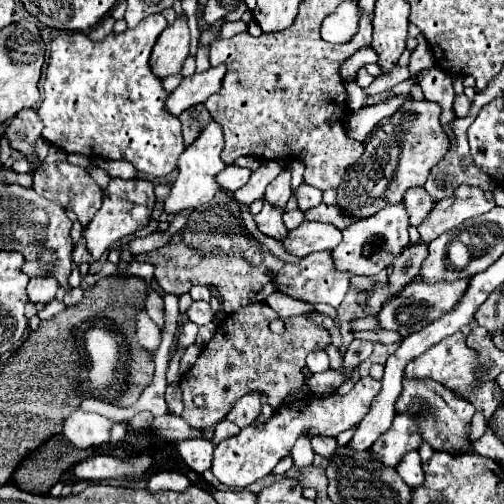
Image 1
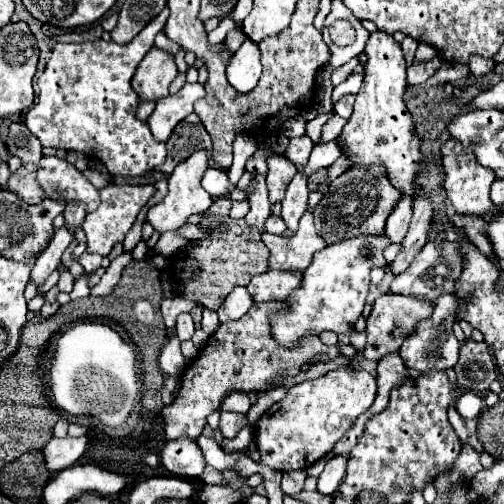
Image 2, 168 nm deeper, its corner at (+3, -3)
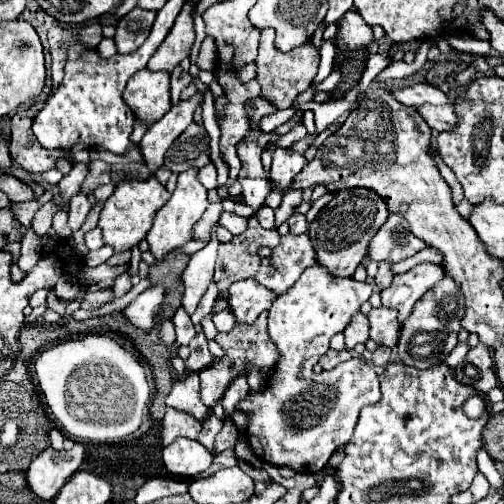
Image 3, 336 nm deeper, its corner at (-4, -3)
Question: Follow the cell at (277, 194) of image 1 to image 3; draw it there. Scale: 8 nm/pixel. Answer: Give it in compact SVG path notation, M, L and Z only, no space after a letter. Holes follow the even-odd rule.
M279 148L273 154L273 164L269 170L271 184L279 192L287 192L289 186L293 184L293 178L307 166L307 158L289 150L289 148Z

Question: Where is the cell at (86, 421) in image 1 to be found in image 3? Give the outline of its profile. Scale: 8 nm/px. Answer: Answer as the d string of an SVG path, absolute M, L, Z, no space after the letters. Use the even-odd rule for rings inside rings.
M75 444L71 450L43 450L27 470L29 488L43 500L57 496L61 486L79 470L85 458L85 446Z

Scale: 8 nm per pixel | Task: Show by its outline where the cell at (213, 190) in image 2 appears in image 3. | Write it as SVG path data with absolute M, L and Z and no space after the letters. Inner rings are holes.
M213 164L203 166L203 168L199 170L199 180L201 180L201 184L203 184L207 190L217 188L217 186L219 186L219 184L217 184L217 168L215 168Z

